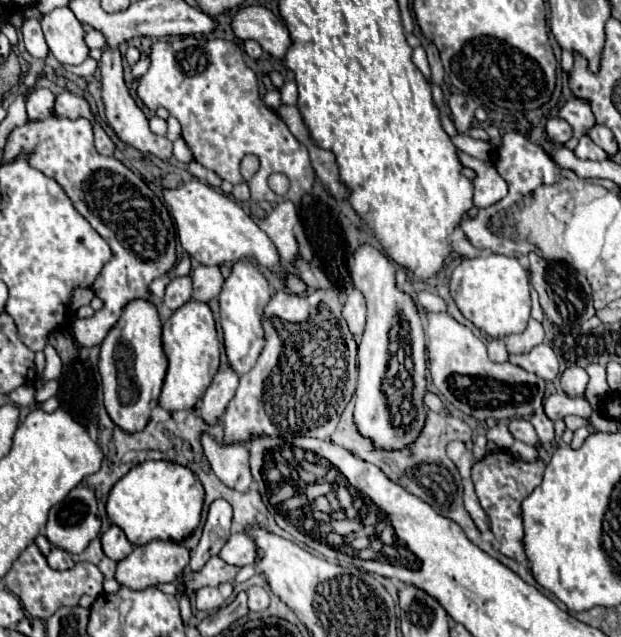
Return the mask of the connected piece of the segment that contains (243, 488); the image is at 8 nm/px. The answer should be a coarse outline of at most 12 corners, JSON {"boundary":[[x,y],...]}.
{"boundary":[[201,436],[217,478],[239,492],[253,484],[249,448]]}

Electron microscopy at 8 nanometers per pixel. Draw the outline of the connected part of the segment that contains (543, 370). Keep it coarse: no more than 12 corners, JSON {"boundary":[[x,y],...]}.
{"boundary":[[539,344],[521,356],[509,356],[527,372],[555,380],[559,360],[553,348]]}

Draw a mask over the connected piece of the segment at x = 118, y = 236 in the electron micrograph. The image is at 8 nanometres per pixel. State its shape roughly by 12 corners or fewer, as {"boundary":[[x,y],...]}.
{"boundary":[[89,120],[27,122],[3,162],[57,180],[107,240],[103,308],[75,320],[99,346],[177,262],[159,196],[93,148]]}

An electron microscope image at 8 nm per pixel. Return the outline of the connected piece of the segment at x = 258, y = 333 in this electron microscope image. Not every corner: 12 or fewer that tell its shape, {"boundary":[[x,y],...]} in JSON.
{"boundary":[[235,262],[219,308],[225,352],[241,376],[263,346],[265,276]]}

